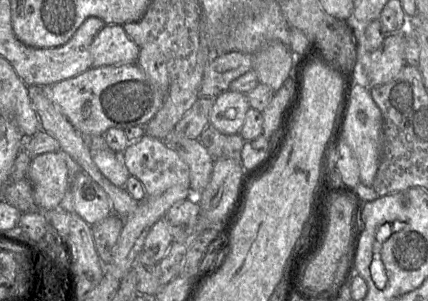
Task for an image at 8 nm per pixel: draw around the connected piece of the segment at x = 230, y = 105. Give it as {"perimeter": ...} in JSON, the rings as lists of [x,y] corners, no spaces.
{"perimeter":[[[228,89],[214,99],[209,123],[223,134],[239,134],[249,108],[246,94]]]}

